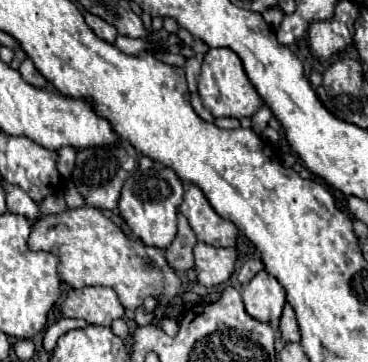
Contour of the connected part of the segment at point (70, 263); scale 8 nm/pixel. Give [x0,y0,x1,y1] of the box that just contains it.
[27,206,181,310]

